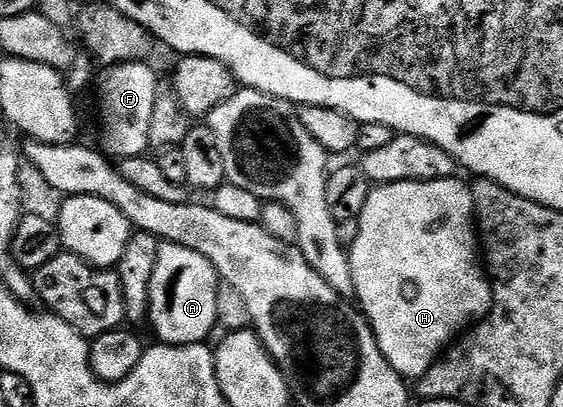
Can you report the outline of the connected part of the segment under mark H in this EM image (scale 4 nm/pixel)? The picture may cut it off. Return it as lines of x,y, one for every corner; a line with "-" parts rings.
449,177
443,181
401,181
400,183
371,188
368,199
364,203
364,211
358,216
358,234
348,247
354,297
357,304
376,335
376,343
380,347
380,351
384,351
384,355
392,368
401,377
407,379
423,377
433,367
435,361
443,356
444,350
459,334
469,330
475,323
483,321
490,314
490,306
494,303
494,294
490,292
490,278
483,262
480,260
480,242
476,232
474,200
470,194
470,185
458,180

